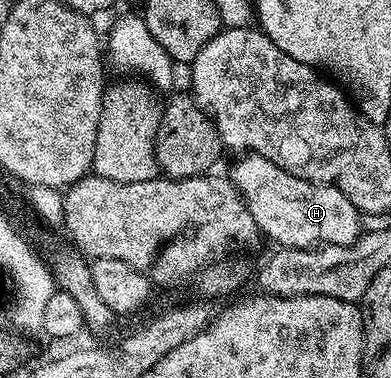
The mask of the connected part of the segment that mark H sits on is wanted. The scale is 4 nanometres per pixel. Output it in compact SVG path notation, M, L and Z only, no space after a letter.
M244 154L229 171L229 176L249 207L260 234L284 249L310 249L320 245L351 245L359 236L359 208L337 187L314 185L285 171L264 156Z

